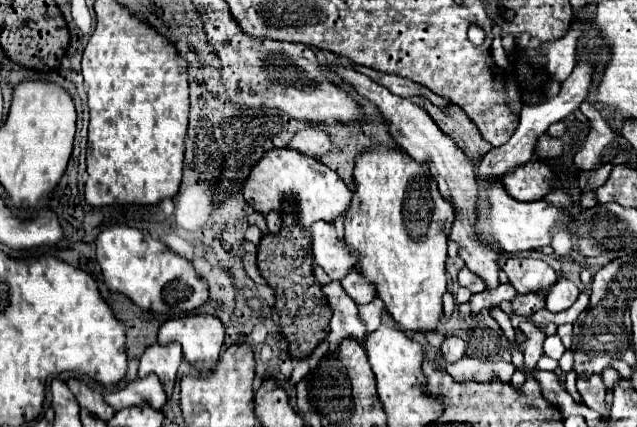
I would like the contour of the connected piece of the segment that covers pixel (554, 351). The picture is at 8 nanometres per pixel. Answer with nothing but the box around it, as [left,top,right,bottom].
[543,335,566,360]

